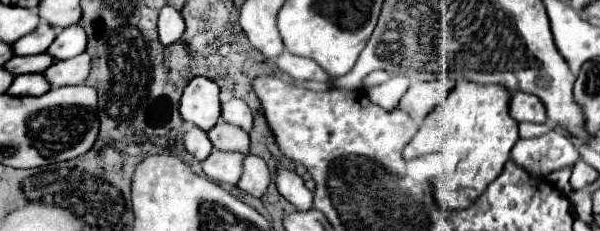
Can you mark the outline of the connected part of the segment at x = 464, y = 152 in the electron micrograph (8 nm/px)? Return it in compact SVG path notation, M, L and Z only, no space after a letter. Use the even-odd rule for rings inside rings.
M459 82L423 120L419 132L405 146L403 158L407 160L439 150L455 150L463 156L463 174L455 174L453 180L447 180L447 184L433 184L435 198L443 208L461 210L473 204L473 198L477 198L487 188L487 184L501 174L503 164L507 162L509 152L519 138L519 122L509 114L511 96L513 92L501 84Z

